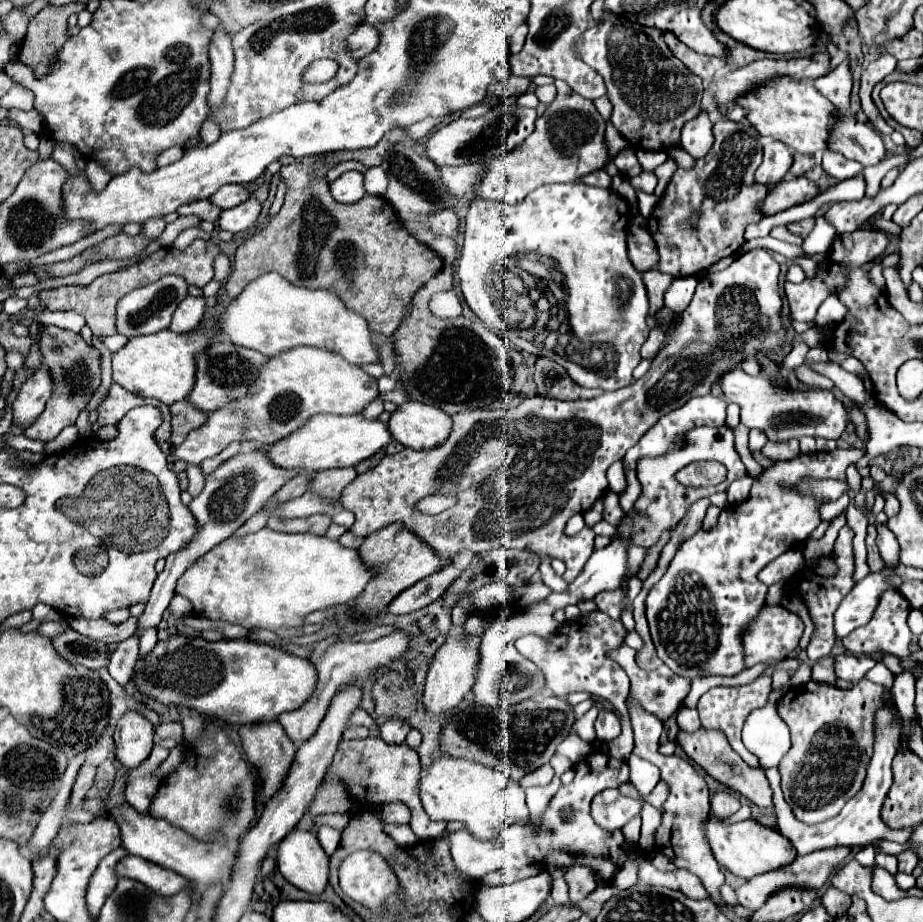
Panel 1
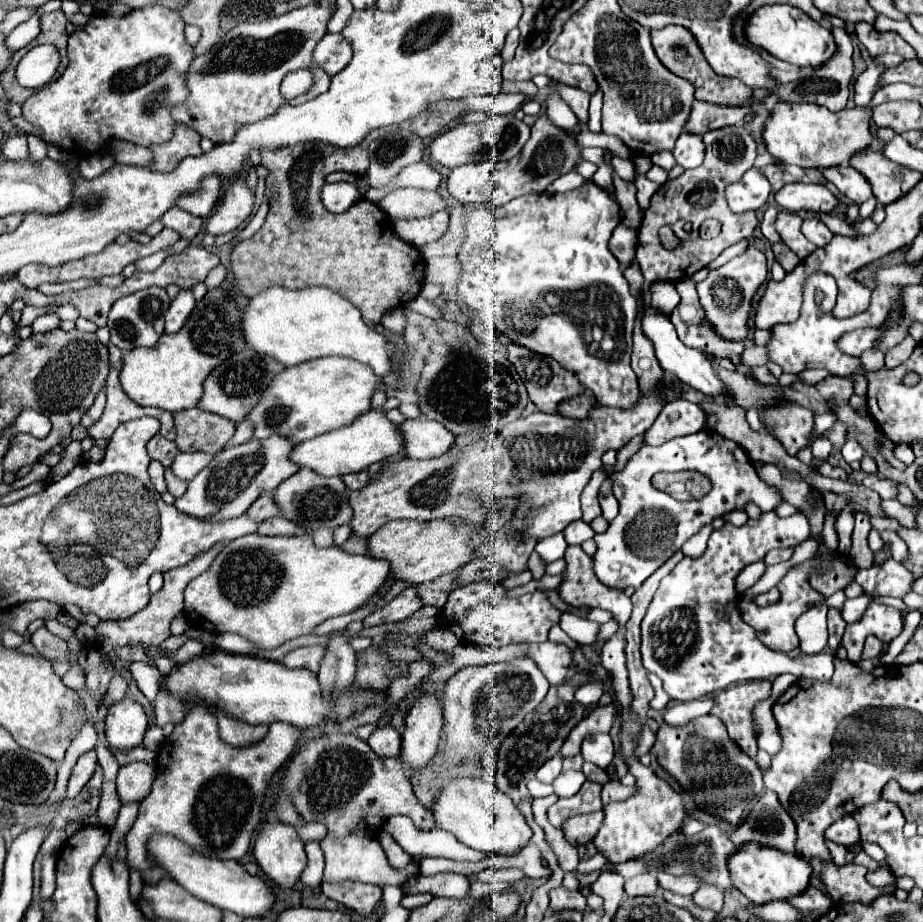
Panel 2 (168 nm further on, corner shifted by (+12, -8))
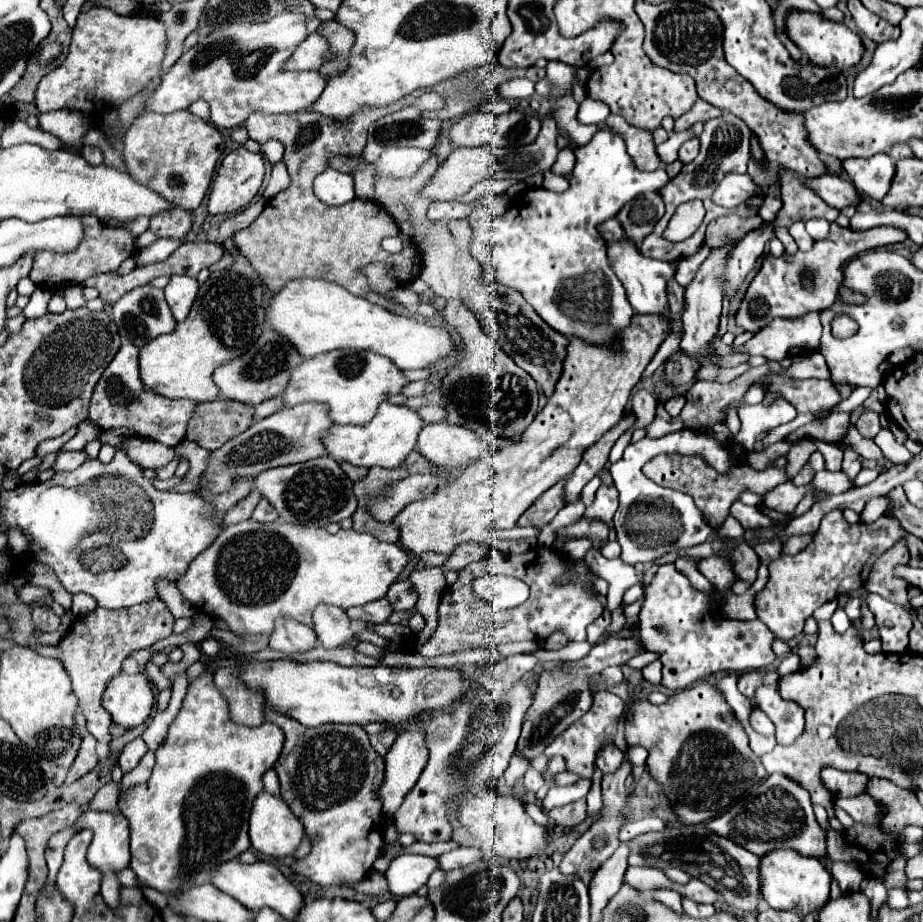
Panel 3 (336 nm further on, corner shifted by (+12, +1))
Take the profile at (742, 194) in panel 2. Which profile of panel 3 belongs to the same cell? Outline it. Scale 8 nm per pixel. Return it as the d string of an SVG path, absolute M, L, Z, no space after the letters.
M727 174L717 186L713 202L723 208L737 208L753 196L763 196L763 188L759 188L749 174Z

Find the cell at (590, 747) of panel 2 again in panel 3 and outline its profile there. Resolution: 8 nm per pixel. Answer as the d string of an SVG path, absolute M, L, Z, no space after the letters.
M605 744L603 750L607 750L609 754L597 754L595 764L603 770L603 772L615 772L623 760L623 752L615 746L615 744Z

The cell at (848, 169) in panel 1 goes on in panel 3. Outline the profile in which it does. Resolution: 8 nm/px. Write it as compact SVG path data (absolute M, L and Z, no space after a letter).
M875 154L867 160L843 160L841 164L843 164L843 170L849 174L851 182L855 184L855 188L859 192L863 192L865 196L869 196L871 200L879 202L887 194L889 184L891 184L891 176L895 174L895 162L887 154Z

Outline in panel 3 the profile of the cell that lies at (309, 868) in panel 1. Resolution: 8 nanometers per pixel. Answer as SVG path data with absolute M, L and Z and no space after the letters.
M261 792L255 798L255 804L253 804L253 810L251 810L249 838L251 838L251 844L257 852L271 856L271 858L287 858L299 848L301 840L305 838L305 828L299 822L299 818L293 816L293 812L287 808L285 800L271 796L267 792Z

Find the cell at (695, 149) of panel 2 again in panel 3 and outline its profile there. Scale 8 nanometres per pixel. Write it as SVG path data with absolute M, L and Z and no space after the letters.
M693 136L693 138L687 140L687 142L683 142L683 146L679 148L679 160L681 160L683 164L691 162L697 154L699 154L699 138L697 138L697 136Z

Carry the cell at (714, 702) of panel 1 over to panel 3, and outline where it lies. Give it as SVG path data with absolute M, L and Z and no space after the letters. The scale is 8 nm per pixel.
M751 670L751 672L743 672L739 676L737 688L739 692L751 700L753 710L757 710L757 700L755 700L755 690L759 686L775 686L779 682L779 674L775 670L767 670L767 672L759 672L759 670Z

